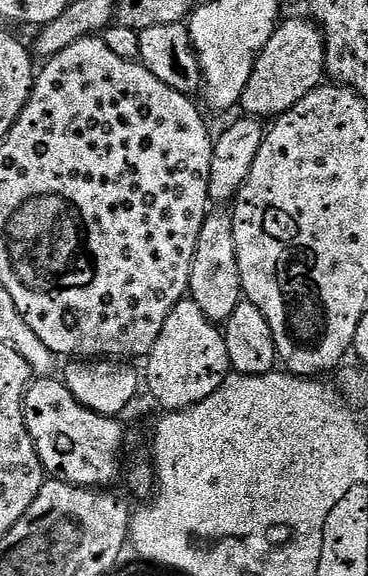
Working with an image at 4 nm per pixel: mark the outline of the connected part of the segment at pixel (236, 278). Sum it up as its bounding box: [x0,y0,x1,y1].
[190,213,243,324]

